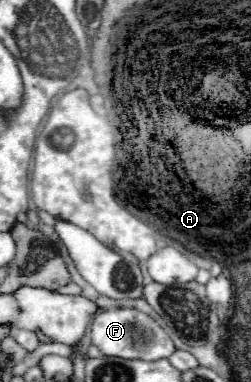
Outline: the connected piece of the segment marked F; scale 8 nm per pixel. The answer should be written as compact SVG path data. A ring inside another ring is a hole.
M104 309L98 311L90 325L90 341L110 357L122 357L122 359L144 359L144 361L156 361L162 357L170 357L176 349L168 333L146 313L140 313L136 309Z

